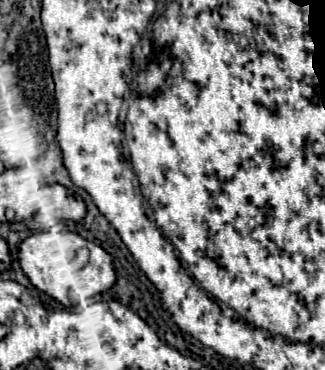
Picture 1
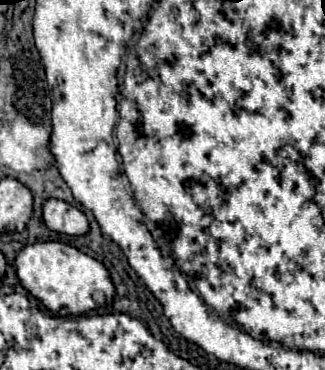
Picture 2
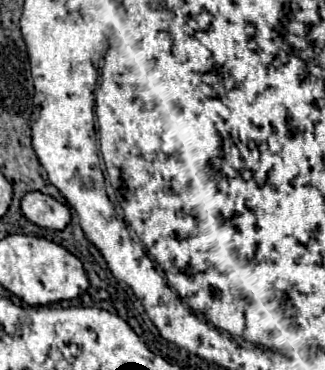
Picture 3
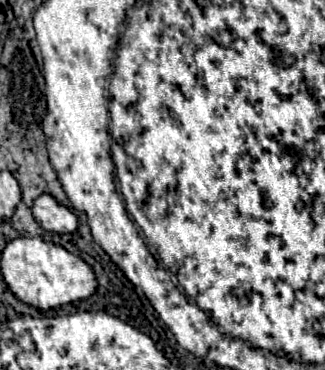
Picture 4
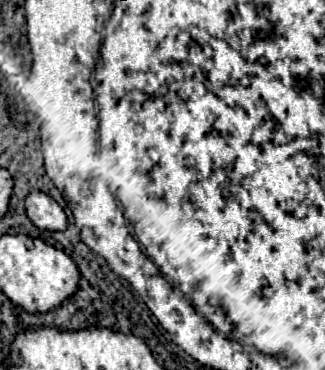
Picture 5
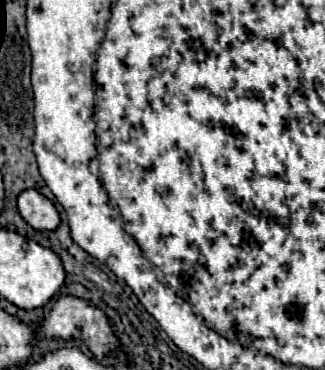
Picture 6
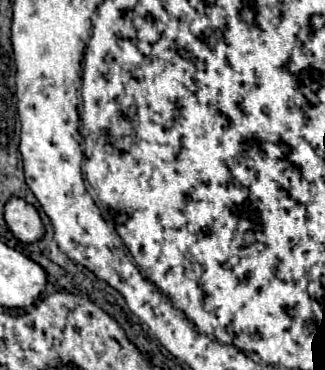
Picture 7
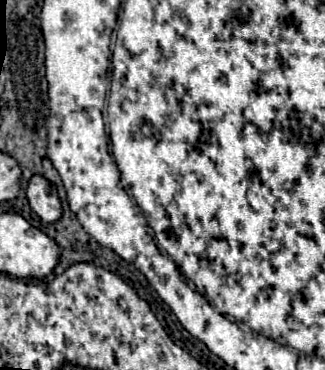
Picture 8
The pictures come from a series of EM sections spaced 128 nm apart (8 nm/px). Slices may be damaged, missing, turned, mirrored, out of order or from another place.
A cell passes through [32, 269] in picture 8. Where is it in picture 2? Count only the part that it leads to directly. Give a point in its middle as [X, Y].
[68, 282]

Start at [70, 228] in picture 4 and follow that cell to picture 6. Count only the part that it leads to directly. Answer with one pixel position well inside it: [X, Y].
[39, 213]

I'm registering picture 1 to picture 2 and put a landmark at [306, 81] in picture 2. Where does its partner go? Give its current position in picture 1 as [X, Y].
[306, 78]

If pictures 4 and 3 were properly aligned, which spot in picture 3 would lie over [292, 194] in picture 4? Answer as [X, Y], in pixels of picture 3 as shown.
[270, 180]

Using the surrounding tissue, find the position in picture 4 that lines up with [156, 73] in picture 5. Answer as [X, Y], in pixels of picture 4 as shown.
[164, 81]

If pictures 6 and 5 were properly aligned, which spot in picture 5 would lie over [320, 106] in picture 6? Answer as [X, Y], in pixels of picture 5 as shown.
[317, 103]

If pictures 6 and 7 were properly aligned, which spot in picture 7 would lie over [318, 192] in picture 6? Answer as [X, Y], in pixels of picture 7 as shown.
[307, 195]

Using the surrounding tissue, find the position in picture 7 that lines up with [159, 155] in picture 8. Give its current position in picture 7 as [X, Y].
[131, 175]

